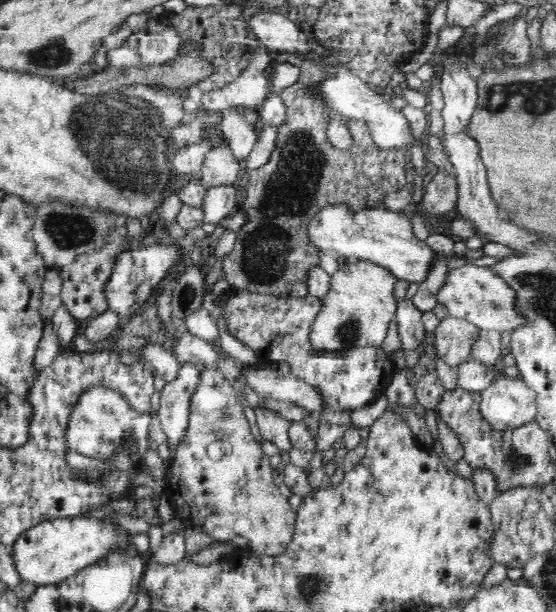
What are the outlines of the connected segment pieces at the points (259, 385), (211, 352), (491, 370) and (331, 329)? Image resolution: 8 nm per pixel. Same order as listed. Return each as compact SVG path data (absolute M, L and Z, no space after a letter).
M260 359L260 362L262 365L258 366L258 370L254 370L254 372L244 372L244 384L251 390L254 390L259 398L278 400L283 403L293 403L308 409L308 411L312 411L313 415L319 415L323 411L323 397L316 388L294 376L292 373L283 376L280 374L278 363L275 361L265 362Z
M188 331L178 337L174 335L174 340L170 341L172 341L170 352L180 365L191 362L192 364L203 364L204 367L210 367L219 359L219 354L215 349L216 344L194 336Z
M469 357L457 367L457 386L468 392L482 393L497 377L497 367Z
M363 260L343 261L339 270L330 276L328 292L318 298L320 310L312 318L312 324L308 326L309 350L312 350L313 354L319 354L320 351L344 352L354 347L379 348L395 316L397 300L393 289L397 280L390 271L376 263Z

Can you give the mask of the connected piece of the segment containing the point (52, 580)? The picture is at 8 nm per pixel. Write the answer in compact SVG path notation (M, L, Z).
M94 517L44 520L25 529L13 541L9 554L12 555L12 566L16 567L20 580L42 586L57 585L82 568L95 564L109 549L118 548L120 544L131 544L131 548L136 548L139 552L149 551L148 533L133 534L132 538L125 538L124 534L125 531L119 525Z

